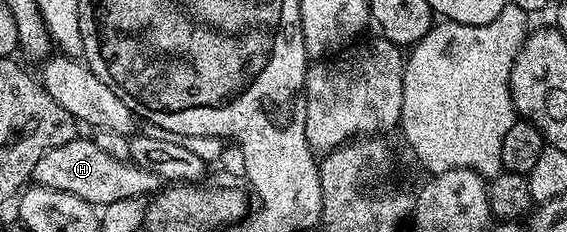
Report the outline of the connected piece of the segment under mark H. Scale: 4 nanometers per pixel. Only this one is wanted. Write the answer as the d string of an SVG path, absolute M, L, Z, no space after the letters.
M79 136L51 152L43 152L33 169L32 181L39 186L55 188L59 192L71 192L94 204L114 202L120 198L149 196L158 189L159 179L143 168L128 161L115 159L93 143L92 137Z

